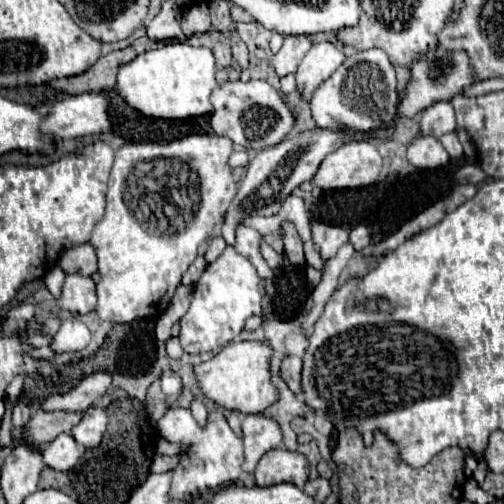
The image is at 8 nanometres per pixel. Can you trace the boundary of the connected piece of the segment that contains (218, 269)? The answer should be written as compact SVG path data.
M226 246L226 250L206 266L202 278L194 286L190 308L180 320L180 344L188 354L218 352L230 344L244 330L244 322L260 310L262 294L254 266L240 256L234 246Z

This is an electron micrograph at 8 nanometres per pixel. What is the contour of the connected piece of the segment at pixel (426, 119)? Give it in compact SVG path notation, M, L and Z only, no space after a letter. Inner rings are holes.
M438 102L422 112L418 134L420 136L436 136L442 138L448 132L456 130L456 118L450 102Z

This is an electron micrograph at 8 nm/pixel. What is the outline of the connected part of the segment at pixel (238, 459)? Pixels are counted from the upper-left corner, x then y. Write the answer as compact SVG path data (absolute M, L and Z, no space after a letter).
M170 406L166 414L158 420L158 432L162 438L182 448L178 452L178 464L172 470L172 488L168 492L170 498L190 500L196 494L202 494L206 490L218 490L240 480L244 464L242 438L232 432L220 408L212 408L208 412L206 424L198 424L188 408Z

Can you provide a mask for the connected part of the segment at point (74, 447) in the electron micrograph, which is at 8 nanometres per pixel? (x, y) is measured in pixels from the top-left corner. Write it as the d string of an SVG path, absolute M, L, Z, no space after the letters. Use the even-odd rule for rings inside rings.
M60 434L54 442L44 448L44 464L52 470L68 472L76 466L78 458L82 456L82 448L70 434Z

